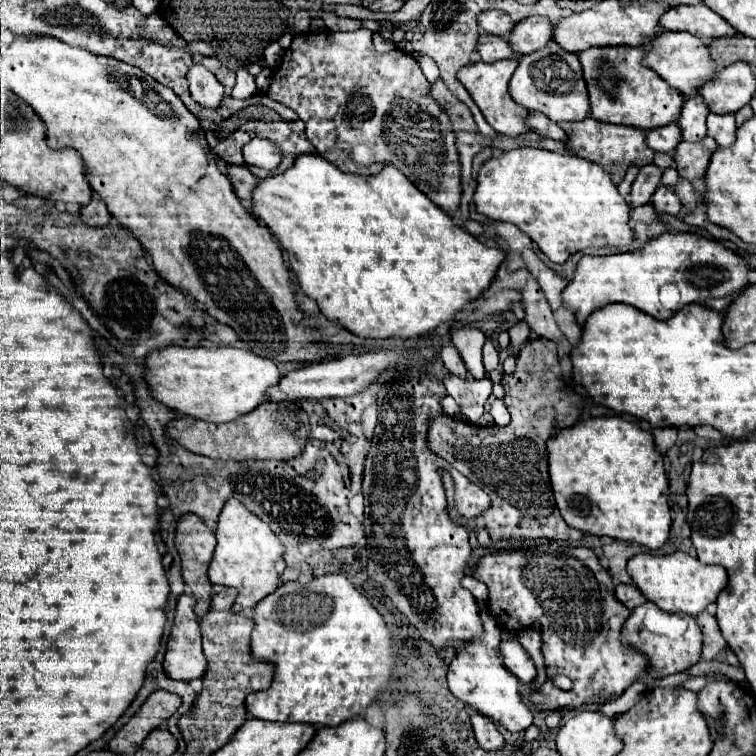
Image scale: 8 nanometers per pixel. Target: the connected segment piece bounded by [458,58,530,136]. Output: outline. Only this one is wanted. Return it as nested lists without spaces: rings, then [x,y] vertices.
[[[510,58],[510,60],[498,60],[498,62],[474,62],[470,66],[464,66],[458,72],[458,80],[464,84],[464,88],[470,92],[472,100],[476,102],[476,106],[482,110],[486,122],[498,132],[498,134],[506,134],[506,136],[520,136],[530,132],[528,130],[528,110],[522,108],[520,104],[516,104],[508,92],[508,82],[514,74],[514,70],[518,68],[518,60]]]

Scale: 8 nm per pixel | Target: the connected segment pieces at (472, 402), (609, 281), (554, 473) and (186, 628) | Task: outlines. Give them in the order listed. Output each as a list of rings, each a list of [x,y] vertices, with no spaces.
[[[454,374],[446,376],[444,380],[446,392],[460,404],[462,414],[468,418],[470,424],[480,426],[480,418],[484,414],[484,404],[488,396],[492,394],[492,382],[488,378],[484,380],[472,380],[472,378],[458,378]]]
[[[664,232],[652,238],[644,248],[634,252],[620,252],[612,256],[582,256],[570,284],[562,292],[562,306],[574,308],[574,318],[578,326],[584,326],[588,316],[612,302],[630,304],[658,320],[670,318],[670,310],[664,310],[658,300],[658,290],[664,284],[674,284],[680,290],[680,304],[704,302],[706,298],[722,298],[730,292],[738,292],[746,286],[746,262],[722,246],[698,234],[670,234]]]
[[[598,416],[560,430],[548,440],[548,472],[562,518],[586,534],[662,548],[672,524],[662,458],[652,432],[622,416]]]
[[[182,594],[178,598],[176,618],[164,658],[164,672],[172,680],[190,682],[202,678],[208,668],[208,660],[202,652],[202,634],[194,602],[192,594]]]

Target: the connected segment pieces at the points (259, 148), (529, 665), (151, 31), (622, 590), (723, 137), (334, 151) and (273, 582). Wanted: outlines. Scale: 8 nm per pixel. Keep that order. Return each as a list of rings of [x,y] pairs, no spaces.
[[[252,138],[248,144],[244,144],[242,154],[246,164],[254,164],[264,170],[276,170],[282,162],[280,148],[268,138]]]
[[[516,638],[504,640],[500,644],[500,652],[504,658],[504,666],[524,684],[530,684],[536,678],[536,666],[532,658],[526,654],[526,650],[520,646]]]
[[[150,14],[148,16],[142,34],[148,36],[148,38],[152,38],[152,40],[156,40],[156,42],[166,42],[166,44],[176,46],[176,48],[186,48],[184,40],[158,14]]]
[[[618,584],[618,586],[616,586],[616,598],[618,598],[628,610],[634,610],[636,606],[640,606],[640,604],[646,602],[644,594],[642,594],[634,584]]]
[[[708,114],[708,136],[712,136],[718,146],[732,146],[736,140],[736,130],[738,126],[734,122],[734,114]]]
[[[358,28],[354,32],[308,32],[298,34],[292,46],[284,52],[284,62],[272,74],[268,96],[288,108],[292,108],[306,124],[306,136],[318,150],[322,158],[338,166],[342,172],[356,172],[356,166],[348,158],[354,144],[364,144],[374,150],[376,164],[370,174],[374,174],[384,164],[396,166],[416,188],[432,202],[442,206],[448,214],[454,214],[460,204],[460,162],[454,144],[454,132],[450,120],[440,110],[440,106],[428,96],[430,84],[424,78],[420,64],[406,52],[394,50],[388,54],[378,54],[372,44],[372,30]]]
[[[232,498],[224,504],[216,528],[216,538],[218,544],[210,562],[208,578],[212,584],[234,586],[238,590],[238,598],[232,606],[234,612],[254,608],[262,598],[280,586],[276,562],[284,556],[284,544],[276,538],[276,534],[272,534],[270,526],[260,522],[260,518],[256,518],[256,514],[252,514],[240,500]]]

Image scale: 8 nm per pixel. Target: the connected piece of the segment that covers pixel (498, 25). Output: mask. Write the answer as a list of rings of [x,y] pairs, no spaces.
[[[486,10],[486,12],[482,12],[478,16],[478,24],[488,34],[496,34],[496,36],[502,36],[502,38],[508,38],[512,28],[516,26],[516,22],[502,10]]]

